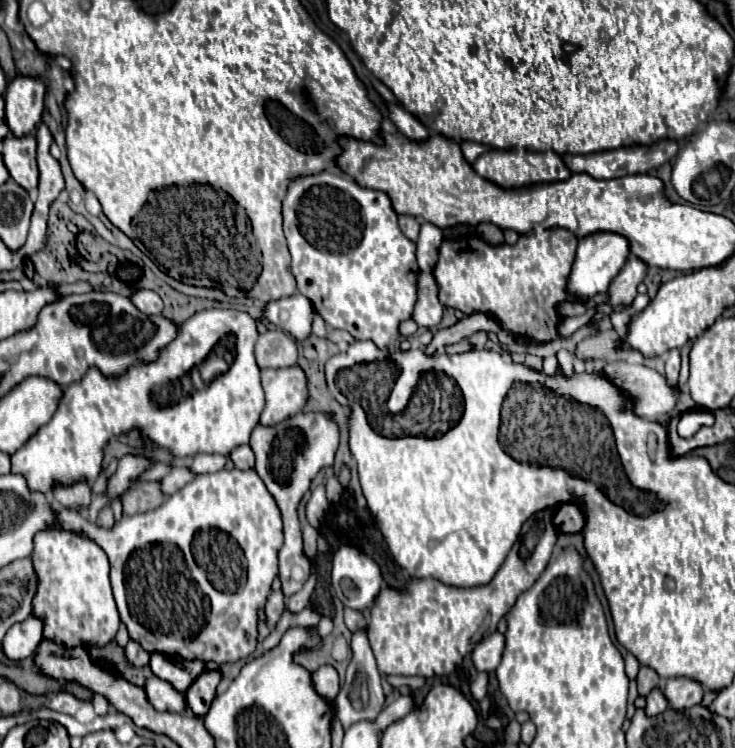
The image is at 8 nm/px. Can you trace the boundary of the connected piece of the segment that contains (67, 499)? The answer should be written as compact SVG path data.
M87 482L73 484L71 488L55 488L53 496L63 508L69 510L83 510L91 504L91 488Z

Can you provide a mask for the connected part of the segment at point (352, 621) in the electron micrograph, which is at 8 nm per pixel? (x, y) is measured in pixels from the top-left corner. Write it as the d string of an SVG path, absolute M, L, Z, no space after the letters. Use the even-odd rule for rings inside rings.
M347 610L347 626L349 628L365 628L367 626L367 618L365 614L361 612L355 612L355 610Z

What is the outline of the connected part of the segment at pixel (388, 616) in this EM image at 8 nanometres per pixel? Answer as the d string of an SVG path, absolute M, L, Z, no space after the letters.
M549 506L523 524L517 544L487 586L455 588L435 578L425 578L413 580L405 592L385 588L371 608L371 622L367 626L367 638L379 672L389 676L445 676L459 668L463 658L475 648L475 634L481 624L489 620L489 628L495 630L497 622L515 604L515 596L523 588L531 588L551 560L559 534L553 524L555 512L557 506Z

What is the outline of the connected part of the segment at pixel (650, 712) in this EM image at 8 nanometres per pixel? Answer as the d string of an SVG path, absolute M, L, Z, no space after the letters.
M651 690L651 694L647 696L647 704L645 704L645 714L647 716L657 716L661 712L667 710L667 700L663 700L663 692L659 690Z

